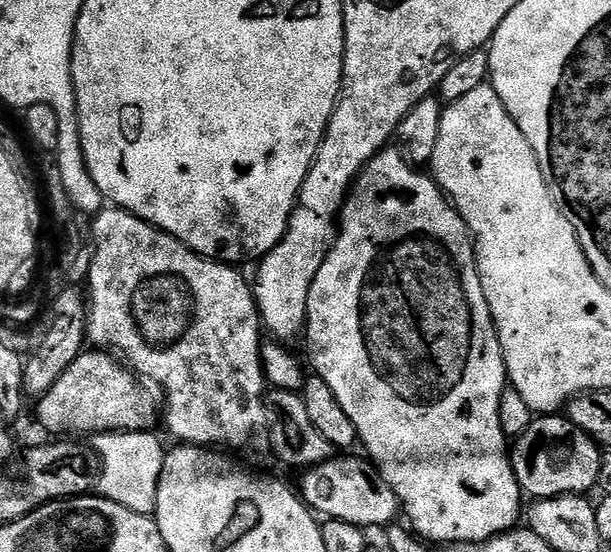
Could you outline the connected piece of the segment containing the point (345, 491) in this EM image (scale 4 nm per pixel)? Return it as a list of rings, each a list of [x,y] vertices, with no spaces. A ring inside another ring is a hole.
[[[334,457],[320,463],[318,467],[310,467],[304,472],[299,486],[304,502],[318,516],[325,519],[347,521],[362,529],[369,527],[384,528],[392,524],[399,515],[399,504],[391,485],[383,481],[376,467],[368,458],[340,459]]]

